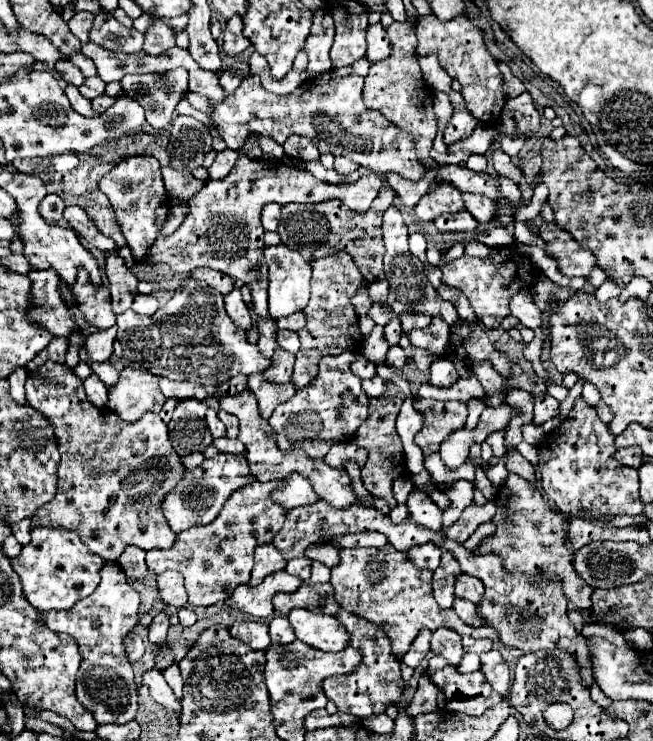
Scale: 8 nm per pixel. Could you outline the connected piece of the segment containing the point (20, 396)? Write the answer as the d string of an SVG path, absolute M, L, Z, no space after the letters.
M18 368L18 372L12 372L8 376L10 382L10 394L14 398L14 402L18 404L26 404L26 394L24 394L24 382L28 378L28 370L26 368Z

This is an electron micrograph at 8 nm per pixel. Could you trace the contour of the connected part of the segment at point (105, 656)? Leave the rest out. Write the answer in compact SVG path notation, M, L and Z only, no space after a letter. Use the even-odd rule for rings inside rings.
M116 562L102 568L102 582L96 592L66 612L38 612L38 620L54 632L66 632L76 638L82 654L80 674L76 680L78 702L94 714L98 724L126 724L138 710L138 688L132 666L122 652L122 640L138 622L138 592L128 584L124 570Z

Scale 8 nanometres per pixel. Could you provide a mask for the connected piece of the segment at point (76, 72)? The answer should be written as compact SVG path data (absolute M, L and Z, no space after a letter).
M60 58L60 60L56 62L54 70L60 74L60 78L62 78L64 82L68 82L68 84L72 84L72 86L80 86L82 80L84 80L80 68L74 66L74 64L70 64L68 58Z

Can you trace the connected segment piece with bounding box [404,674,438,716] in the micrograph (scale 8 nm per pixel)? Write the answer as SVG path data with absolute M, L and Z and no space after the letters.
M424 674L420 678L418 690L416 690L412 702L404 708L404 712L408 716L418 716L418 714L436 712L436 710L438 710L438 688L434 688L434 684L430 684L428 676Z

